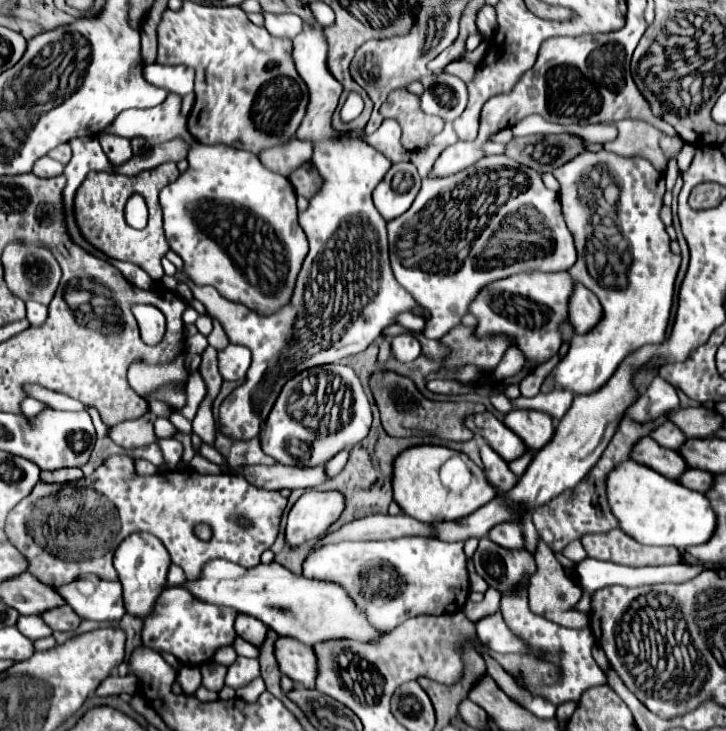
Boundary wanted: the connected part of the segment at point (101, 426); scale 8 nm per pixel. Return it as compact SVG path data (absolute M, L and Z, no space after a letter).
M89 409L89 415L93 417L93 425L97 429L97 439L107 439L109 437L109 431L111 431L111 425L103 423L101 417L99 417L99 413L95 409Z

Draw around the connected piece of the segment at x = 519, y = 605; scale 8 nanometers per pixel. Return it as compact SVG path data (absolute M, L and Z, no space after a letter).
M521 589L519 591L511 591L511 593L501 597L501 615L507 621L507 625L513 629L515 635L525 639L531 647L535 647L535 651L541 651L541 649L545 651L543 659L553 661L559 667L563 667L563 679L561 679L559 685L555 685L555 687L541 687L541 689L539 687L537 689L529 689L531 693L543 695L551 703L561 705L565 699L569 699L573 703L579 703L579 697L587 689L599 687L599 685L607 685L605 673L599 669L599 665L595 663L595 659L591 655L591 649L595 645L595 637L593 637L589 627L565 629L565 627L559 627L559 625L555 625L555 623L531 613L531 609L527 605L527 593L521 593Z

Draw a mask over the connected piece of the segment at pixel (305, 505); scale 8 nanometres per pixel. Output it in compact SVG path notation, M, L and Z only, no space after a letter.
M305 491L297 503L291 507L289 511L289 517L287 517L287 527L285 527L285 541L289 547L299 547L307 541L313 541L313 539L319 539L327 533L329 525L335 523L343 511L345 503L343 503L343 495L337 493L337 491Z

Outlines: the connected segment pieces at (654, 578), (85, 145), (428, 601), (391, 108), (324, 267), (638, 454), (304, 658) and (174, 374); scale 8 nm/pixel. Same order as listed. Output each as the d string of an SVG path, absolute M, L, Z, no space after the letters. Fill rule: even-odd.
M585 559L583 563L577 563L575 569L581 577L581 587L583 587L583 597L579 601L579 611L581 613L590 613L591 597L597 589L607 587L607 585L627 585L627 587L639 587L639 585L649 585L649 583L683 583L699 575L703 569L701 567L685 567L685 565L659 565L659 567L625 567L609 561L597 561L597 559Z
M77 137L75 141L71 141L71 147L73 147L73 157L65 165L65 171L63 171L63 175L67 177L67 185L63 189L67 211L73 209L71 203L75 199L75 193L77 193L79 185L85 181L89 171L115 173L115 165L103 153L97 137Z
M427 537L323 545L305 559L303 575L343 585L355 603L365 609L369 623L383 631L391 631L417 615L455 613L465 605L471 591L463 543ZM399 547L403 549L401 553Z
M393 91L381 105L379 113L383 117L393 117L399 121L403 131L401 145L407 151L421 149L433 133L443 129L443 119L425 115L419 107L419 97L409 91Z
M303 23L303 31L293 39L295 67L309 87L309 107L297 137L309 139L315 145L313 163L323 185L309 201L309 207L299 213L299 225L309 239L309 253L297 275L291 301L273 315L263 317L243 303L221 297L219 291L209 285L195 285L183 271L173 277L163 275L163 287L171 291L175 291L179 283L189 285L193 297L219 319L229 341L245 345L253 353L245 383L239 385L219 409L221 429L233 439L251 439L259 435L275 399L291 377L305 369L339 363L349 355L365 351L383 335L383 329L395 325L397 315L413 313L413 309L421 307L391 273L387 221L371 199L371 191L385 177L391 161L359 137L339 141L339 131L331 127L331 115L343 87L327 67L329 45L323 29L321 23Z
M643 437L635 445L635 449L631 453L631 459L641 463L641 465L647 465L647 467L655 469L657 473L661 473L661 475L665 475L673 481L679 481L679 477L689 469L687 461L683 461L683 457L677 451L661 447L651 437Z
M279 637L275 641L275 657L283 675L301 683L307 689L315 687L317 677L317 661L311 647L301 645L291 637Z
M181 351L173 361L169 363L159 363L159 365L149 365L145 361L133 361L129 367L129 385L137 389L139 393L149 395L149 391L157 385L171 383L171 381L185 381L189 373L185 371L185 357L187 353Z

